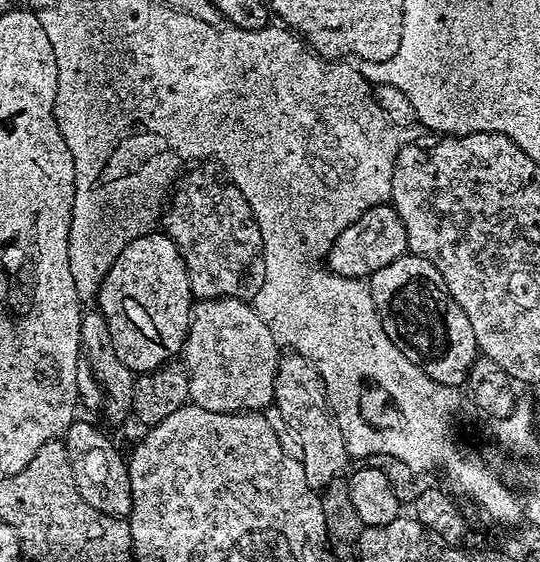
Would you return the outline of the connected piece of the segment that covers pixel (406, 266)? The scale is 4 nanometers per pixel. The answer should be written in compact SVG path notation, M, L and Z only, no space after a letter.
M409 252L386 264L386 268L378 268L370 276L370 289L382 328L402 343L402 353L443 386L463 387L468 369L478 357L476 337L466 312L444 289L438 268L430 260Z

